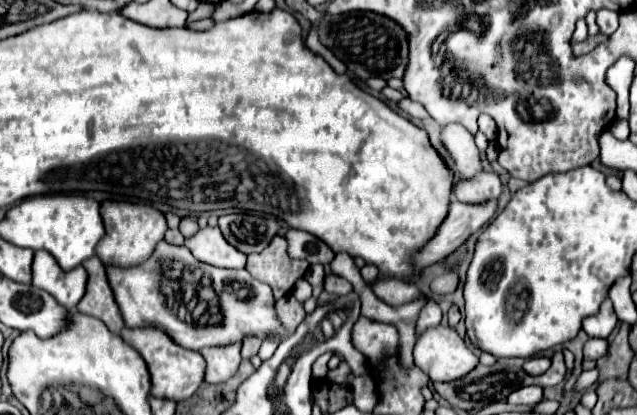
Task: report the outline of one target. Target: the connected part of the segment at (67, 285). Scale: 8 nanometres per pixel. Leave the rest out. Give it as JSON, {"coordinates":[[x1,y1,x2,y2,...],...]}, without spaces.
{"coordinates":[[39,250,33,258,33,284,47,290,59,304,73,310,85,294,87,270,77,266,75,270,65,272,47,250]]}

